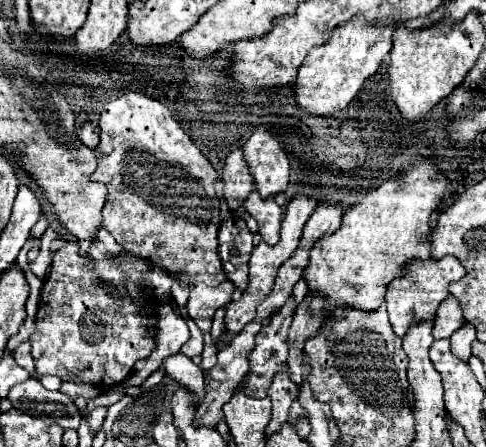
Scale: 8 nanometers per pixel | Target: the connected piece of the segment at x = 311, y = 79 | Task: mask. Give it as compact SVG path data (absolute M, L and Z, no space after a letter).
M363 16L353 18L349 24L339 26L333 36L319 48L313 48L299 68L297 80L293 82L297 106L309 116L333 116L347 108L355 98L363 82L373 76L385 54L391 50L393 26L371 26Z

